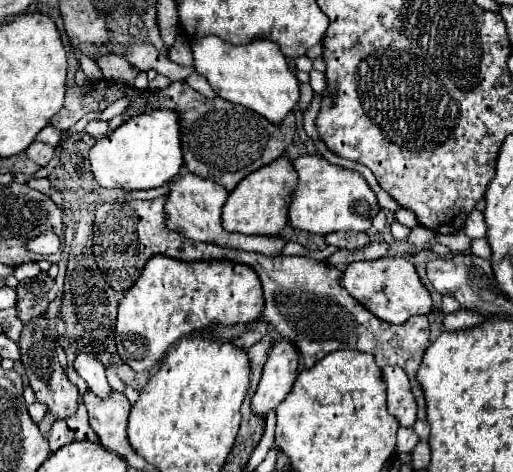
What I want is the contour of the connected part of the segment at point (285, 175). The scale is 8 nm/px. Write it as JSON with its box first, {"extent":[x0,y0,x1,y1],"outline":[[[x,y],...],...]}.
{"extent":[223,156,297,236],"outline":[[[285,156],[253,172],[251,176],[247,176],[247,180],[243,180],[243,184],[237,184],[235,192],[229,194],[223,206],[223,228],[227,232],[279,236],[287,224],[287,208],[295,184],[297,172],[293,172],[293,166]]]}

